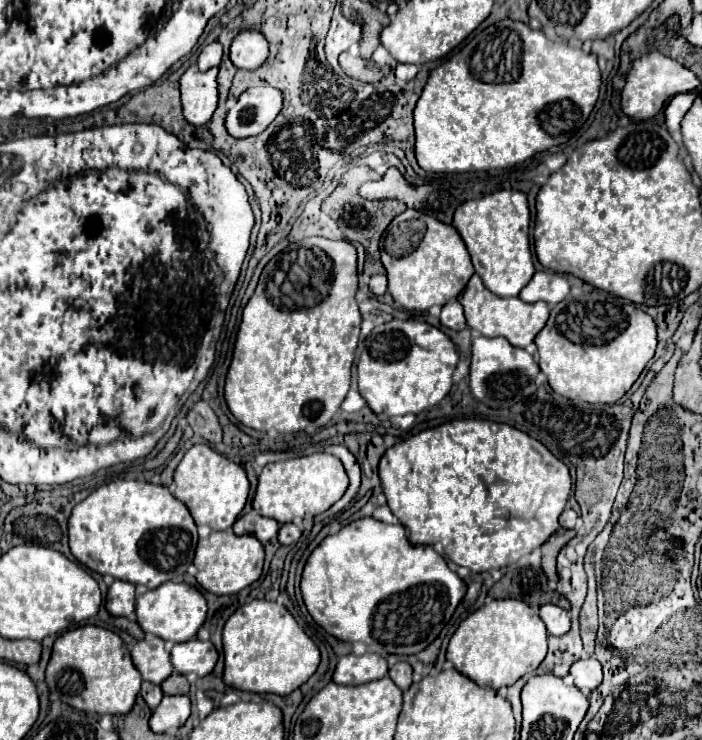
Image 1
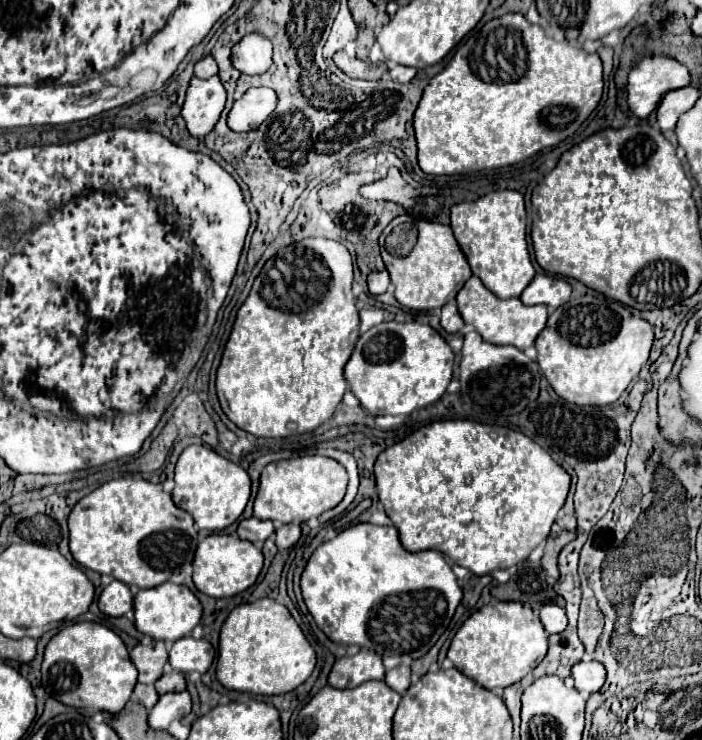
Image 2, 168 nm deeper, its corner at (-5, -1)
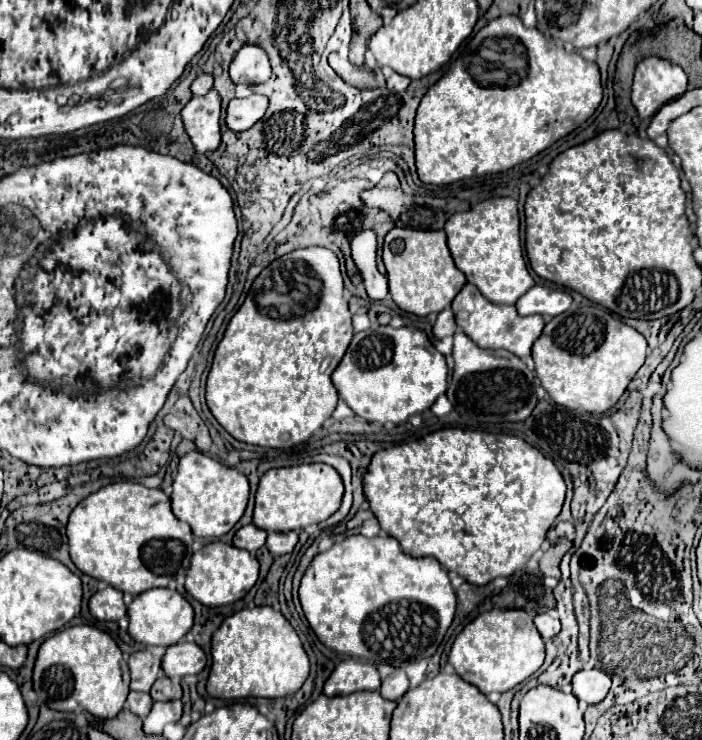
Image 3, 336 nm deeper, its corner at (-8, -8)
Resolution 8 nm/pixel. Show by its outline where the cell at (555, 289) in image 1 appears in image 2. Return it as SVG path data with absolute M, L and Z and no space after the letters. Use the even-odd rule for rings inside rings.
M535 275L533 281L529 283L529 289L521 293L521 301L525 305L549 305L549 307L559 307L571 297L571 285L563 277L555 275Z

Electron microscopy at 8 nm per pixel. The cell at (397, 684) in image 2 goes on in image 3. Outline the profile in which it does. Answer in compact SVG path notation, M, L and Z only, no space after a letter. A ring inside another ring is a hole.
M394 670L390 676L382 678L382 684L380 684L380 694L388 700L398 700L404 696L404 692L408 690L408 678L406 678L406 672L404 670Z

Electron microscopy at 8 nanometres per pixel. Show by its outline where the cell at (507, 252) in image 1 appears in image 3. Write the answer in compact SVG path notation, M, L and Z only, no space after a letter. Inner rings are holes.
M488 198L468 212L452 214L444 224L444 232L456 268L494 304L516 304L516 300L534 286L522 256L520 218L514 198Z

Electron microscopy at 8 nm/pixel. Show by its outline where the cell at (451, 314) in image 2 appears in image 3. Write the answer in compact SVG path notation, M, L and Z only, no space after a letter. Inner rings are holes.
M444 308L438 318L432 324L432 332L436 338L444 338L444 336L452 336L456 332L456 322L454 322L454 314L450 308Z

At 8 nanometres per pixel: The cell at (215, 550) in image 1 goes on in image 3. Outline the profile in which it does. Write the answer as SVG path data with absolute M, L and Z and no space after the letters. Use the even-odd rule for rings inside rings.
M210 542L202 550L194 552L190 568L186 572L186 592L204 606L226 606L232 604L256 584L258 580L258 560L236 546L224 542Z

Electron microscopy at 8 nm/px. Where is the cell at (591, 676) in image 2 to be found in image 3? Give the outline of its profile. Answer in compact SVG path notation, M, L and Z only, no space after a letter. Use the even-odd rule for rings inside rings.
M580 670L572 678L574 696L584 704L598 704L610 690L610 676L602 670Z

